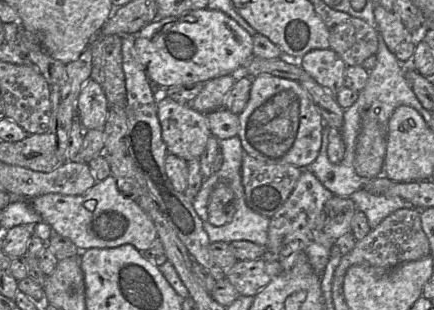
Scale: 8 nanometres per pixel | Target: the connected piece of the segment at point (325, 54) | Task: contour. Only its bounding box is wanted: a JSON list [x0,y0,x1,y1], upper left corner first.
[299,49,347,96]

